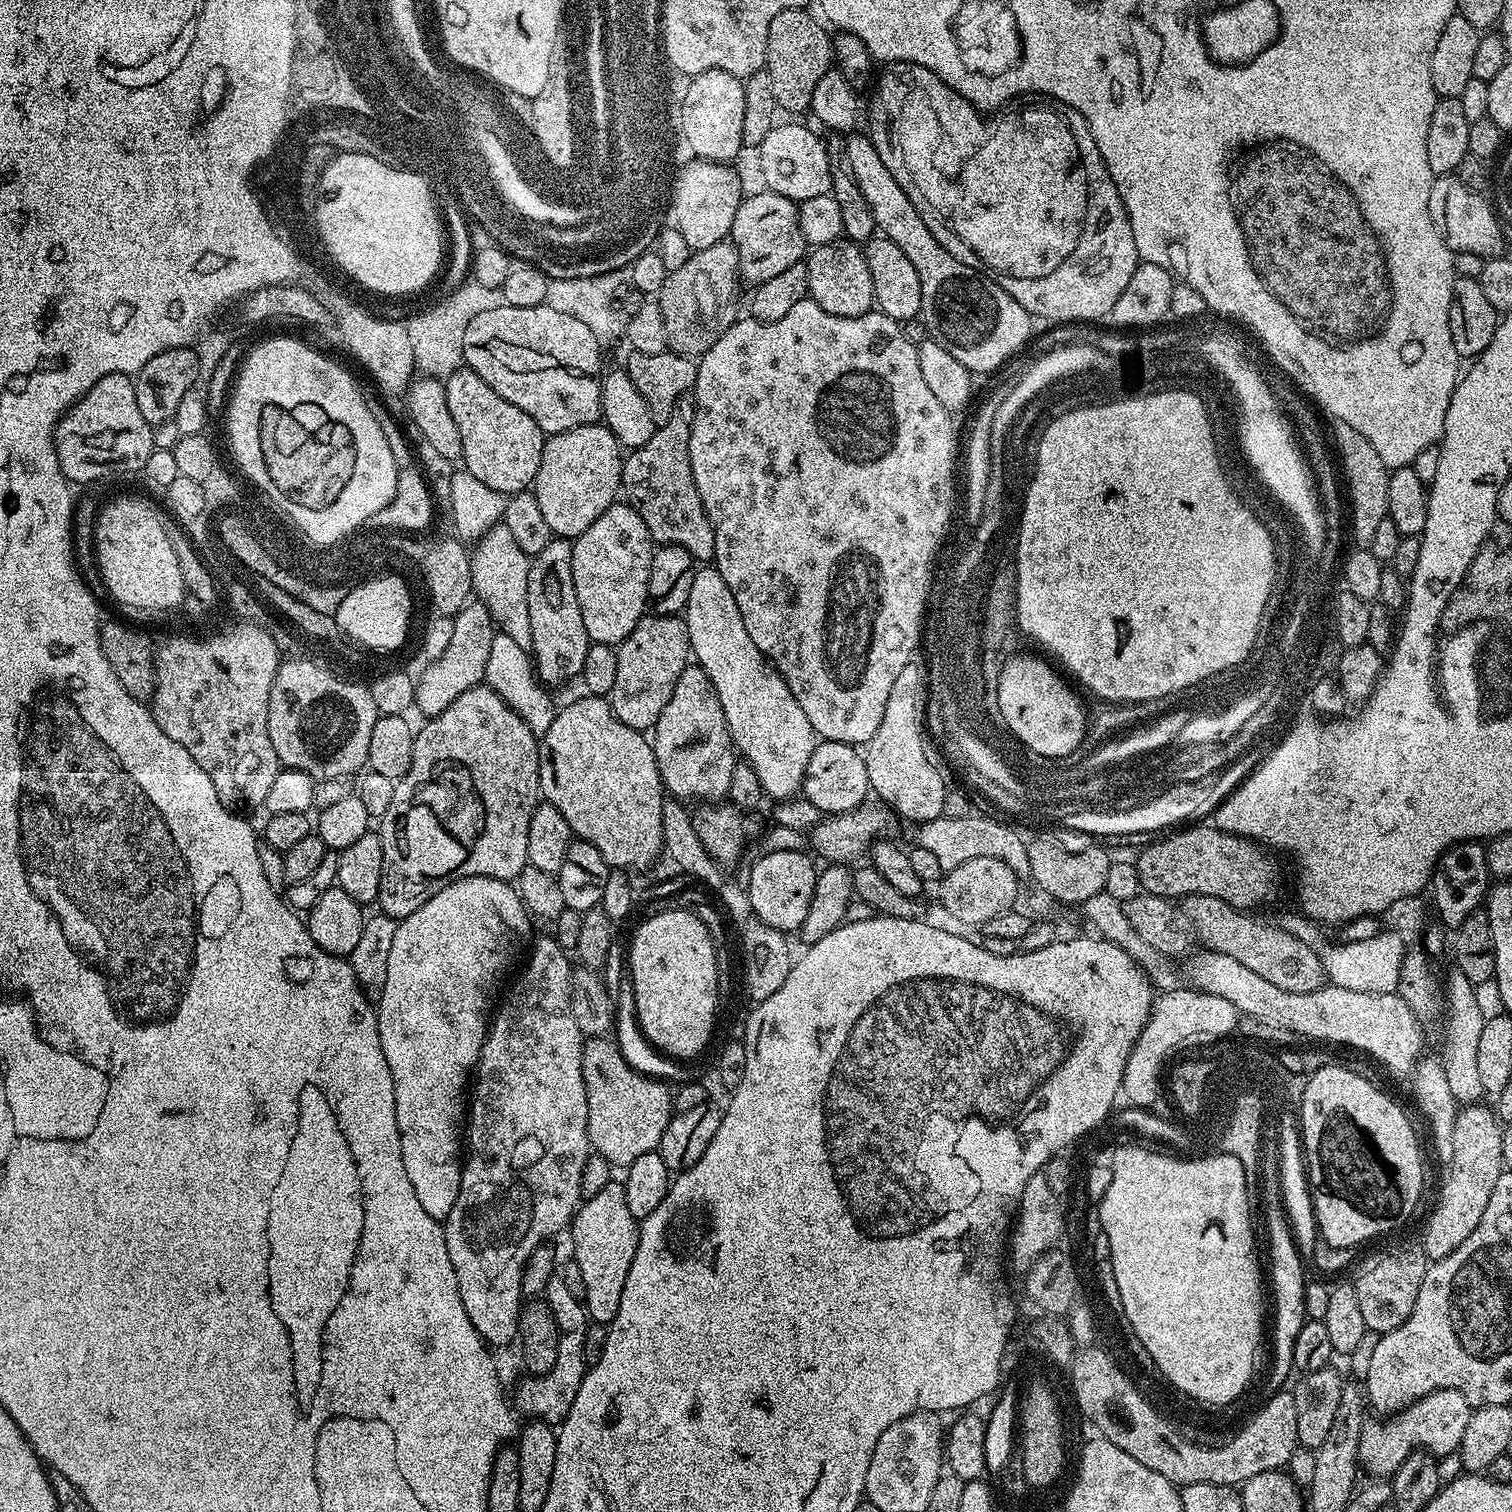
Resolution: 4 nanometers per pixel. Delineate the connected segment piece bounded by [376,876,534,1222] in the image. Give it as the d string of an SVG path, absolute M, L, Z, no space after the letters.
M471 876L450 882L450 886L438 890L438 894L430 898L430 902L422 902L422 906L418 906L418 910L414 910L414 914L410 914L405 920L399 921L394 930L394 943L390 946L390 958L386 962L386 986L382 986L376 1008L378 1034L382 1042L382 1054L386 1054L386 1066L390 1066L390 1074L394 1078L394 1102L398 1118L398 1134L402 1142L402 1166L406 1166L406 1178L410 1178L410 1186L414 1186L414 1194L418 1194L418 1202L422 1202L422 1210L426 1210L430 1218L441 1222L447 1220L450 1210L454 1210L454 1202L460 1193L462 1133L466 1128L464 1087L467 1084L469 1087L470 1073L480 1062L480 1051L490 1027L486 1017L493 1007L492 995L496 992L496 979L511 966L516 951L524 943L525 945L529 943L528 931L531 930L532 923L534 923L533 917L525 908L519 892L509 881L485 876Z

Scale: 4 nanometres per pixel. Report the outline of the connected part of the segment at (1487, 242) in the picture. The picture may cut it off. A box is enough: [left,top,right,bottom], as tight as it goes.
[1430,174,1506,258]

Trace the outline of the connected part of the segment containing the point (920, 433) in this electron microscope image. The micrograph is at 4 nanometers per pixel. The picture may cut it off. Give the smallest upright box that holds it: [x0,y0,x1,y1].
[690,298,953,746]

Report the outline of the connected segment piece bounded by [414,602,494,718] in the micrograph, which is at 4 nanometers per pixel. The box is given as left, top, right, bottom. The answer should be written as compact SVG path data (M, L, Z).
M469 602L452 617L454 635L450 637L450 646L441 657L427 665L428 668L416 680L415 711L420 711L424 718L442 714L458 694L477 687L484 680L486 662L490 658L490 642L494 635L494 625L486 606L479 602Z

